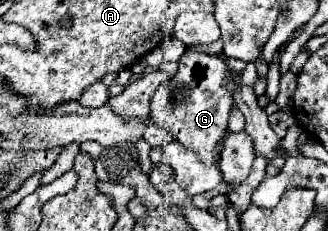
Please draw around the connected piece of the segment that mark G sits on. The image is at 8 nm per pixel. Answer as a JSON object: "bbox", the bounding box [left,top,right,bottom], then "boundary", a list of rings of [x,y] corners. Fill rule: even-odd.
{"bbox":[151,52,237,164],"boundary":[[[185,52],[179,58],[179,70],[169,80],[163,82],[151,100],[151,120],[173,134],[183,146],[197,152],[205,164],[217,160],[217,142],[221,140],[231,108],[235,106],[233,94],[237,92],[237,82],[231,78],[231,70],[221,56],[205,52]]]}

